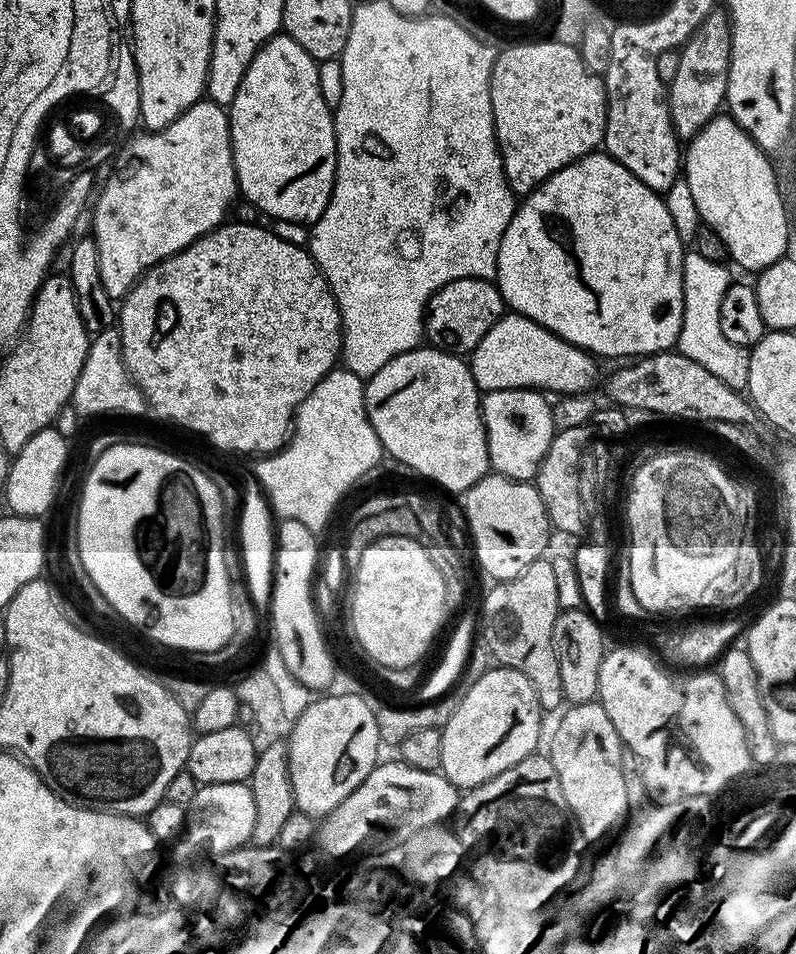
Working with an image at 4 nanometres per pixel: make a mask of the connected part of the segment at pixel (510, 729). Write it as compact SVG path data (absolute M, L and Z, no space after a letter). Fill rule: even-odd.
M493 666L488 669L474 687L462 698L458 710L440 729L442 734L442 762L440 772L457 790L467 790L482 782L490 782L502 770L510 770L514 762L522 762L522 758L533 755L540 744L540 716L542 709L538 702L538 694L534 686L530 686L530 678L513 668Z

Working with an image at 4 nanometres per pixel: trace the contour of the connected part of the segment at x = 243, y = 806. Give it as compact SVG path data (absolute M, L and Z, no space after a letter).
M247 783L205 784L194 794L194 800L187 809L187 835L192 835L196 844L208 852L223 854L245 847L254 834L254 796Z

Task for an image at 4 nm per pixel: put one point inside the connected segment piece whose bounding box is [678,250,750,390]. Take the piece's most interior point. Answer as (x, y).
(704, 281)

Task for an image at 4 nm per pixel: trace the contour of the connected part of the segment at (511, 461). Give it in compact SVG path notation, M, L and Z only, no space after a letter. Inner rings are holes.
M530 388L488 392L481 399L484 429L487 431L489 465L499 475L511 480L532 482L536 471L550 450L550 442L558 431L558 423L552 417L549 397Z

